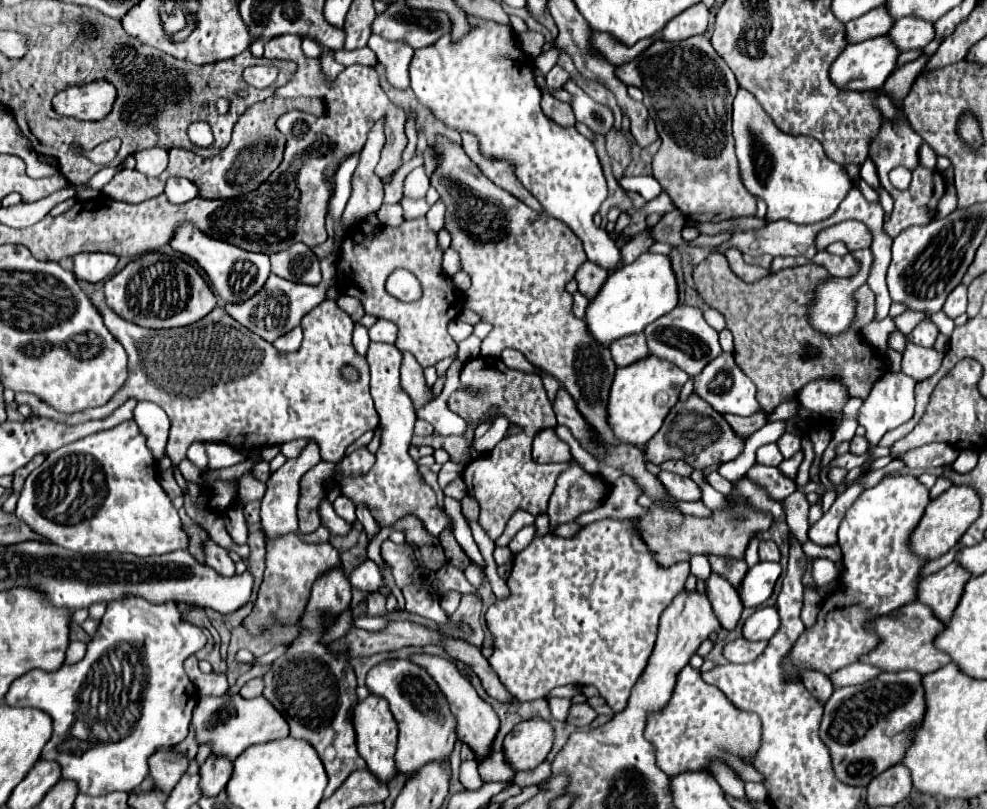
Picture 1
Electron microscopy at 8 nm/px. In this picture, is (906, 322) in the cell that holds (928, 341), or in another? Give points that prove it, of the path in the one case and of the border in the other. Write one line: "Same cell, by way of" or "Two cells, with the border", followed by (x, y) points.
Two cells, with the border (907, 336), (909, 335), (909, 333), (911, 333), (911, 331), (913, 331), (913, 329), (915, 329), (915, 327), (920, 322), (929, 319)

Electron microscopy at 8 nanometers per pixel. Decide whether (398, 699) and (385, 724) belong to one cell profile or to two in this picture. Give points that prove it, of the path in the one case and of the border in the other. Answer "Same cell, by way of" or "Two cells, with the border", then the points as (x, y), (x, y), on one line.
Two cells, with the border (371, 694), (384, 697), (389, 702), (391, 713), (398, 725), (398, 745), (397, 752), (395, 753), (398, 777)

